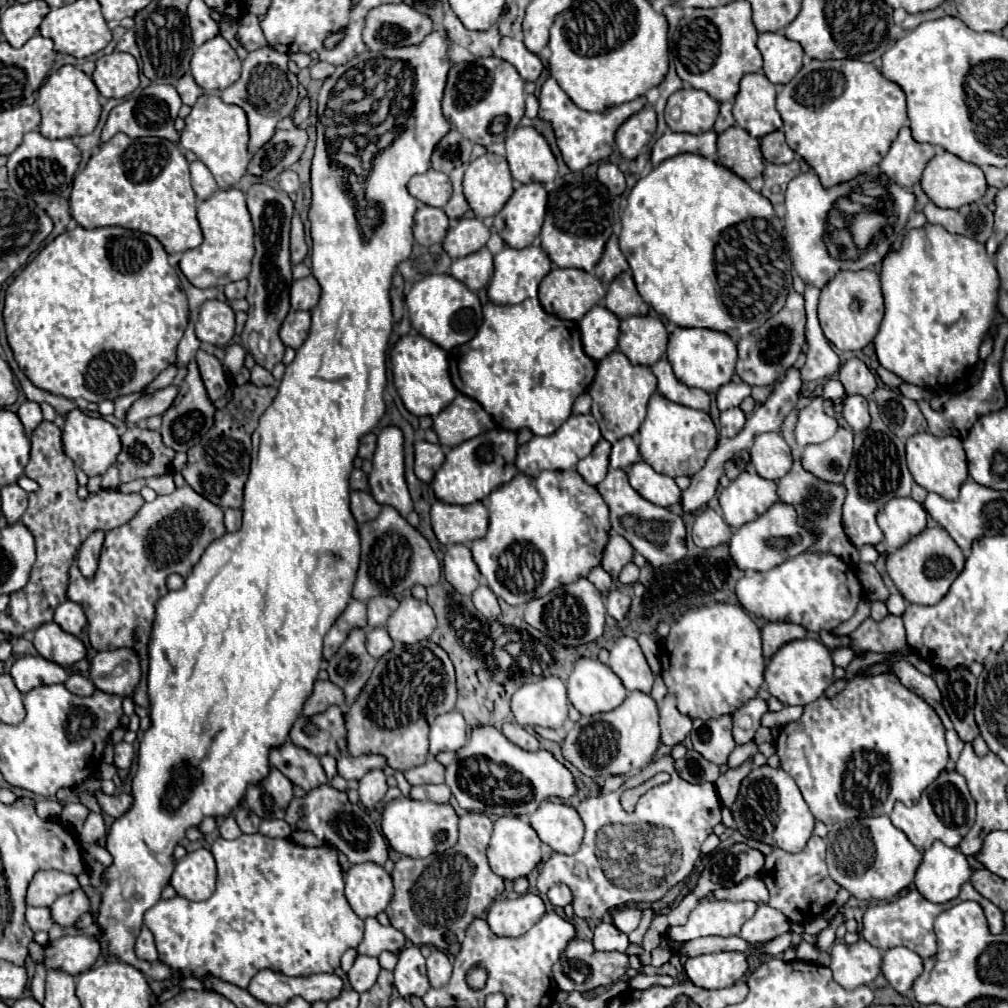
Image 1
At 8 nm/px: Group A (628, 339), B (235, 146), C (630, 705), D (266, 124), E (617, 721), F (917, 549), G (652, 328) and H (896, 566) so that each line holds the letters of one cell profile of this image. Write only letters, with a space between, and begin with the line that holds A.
A G
B
C E
D
F H

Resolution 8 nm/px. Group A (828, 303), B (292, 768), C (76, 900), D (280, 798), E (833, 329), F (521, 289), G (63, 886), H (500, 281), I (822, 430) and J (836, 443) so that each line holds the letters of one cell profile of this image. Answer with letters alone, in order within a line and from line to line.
A E
B
C
D
F H
G
I
J

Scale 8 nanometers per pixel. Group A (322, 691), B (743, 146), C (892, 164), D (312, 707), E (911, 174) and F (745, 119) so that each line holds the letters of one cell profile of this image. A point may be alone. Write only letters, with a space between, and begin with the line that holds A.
A D
B
C E
F

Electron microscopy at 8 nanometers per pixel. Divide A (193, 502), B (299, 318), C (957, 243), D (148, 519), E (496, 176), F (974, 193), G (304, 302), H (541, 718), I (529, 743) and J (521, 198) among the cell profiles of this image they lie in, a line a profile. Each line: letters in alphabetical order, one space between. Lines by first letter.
A D
B
C
E
F
G
H
I
J

